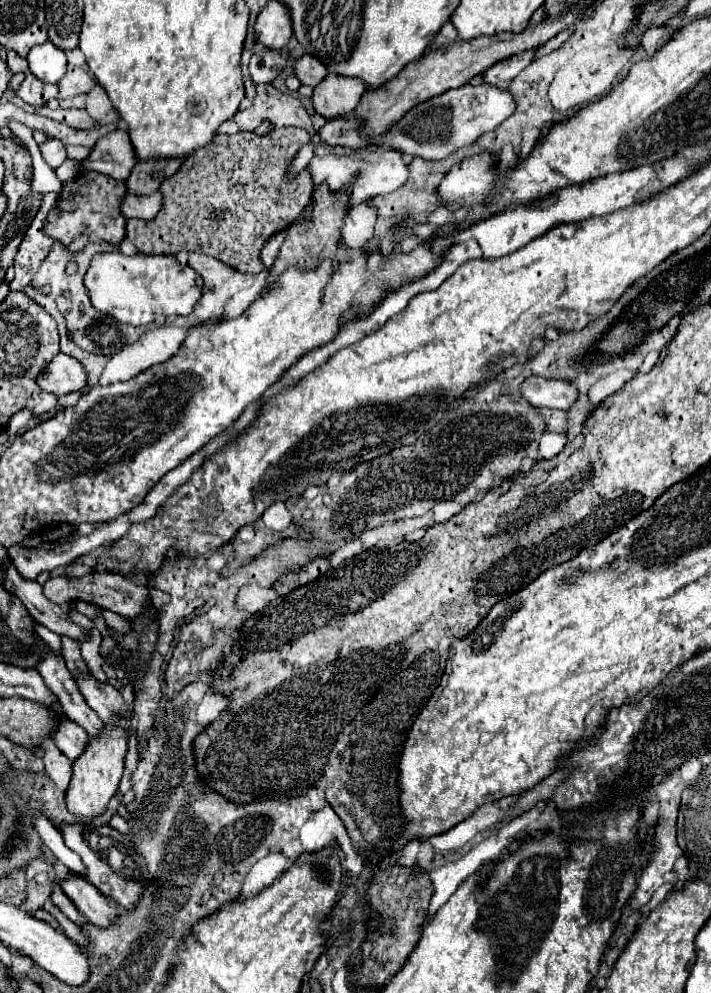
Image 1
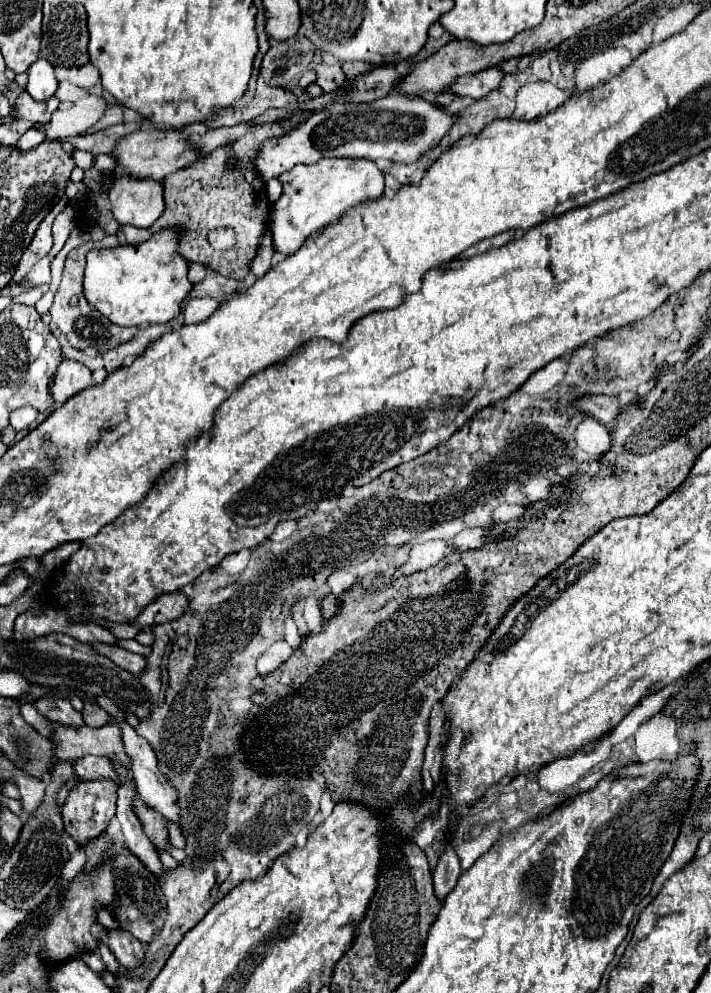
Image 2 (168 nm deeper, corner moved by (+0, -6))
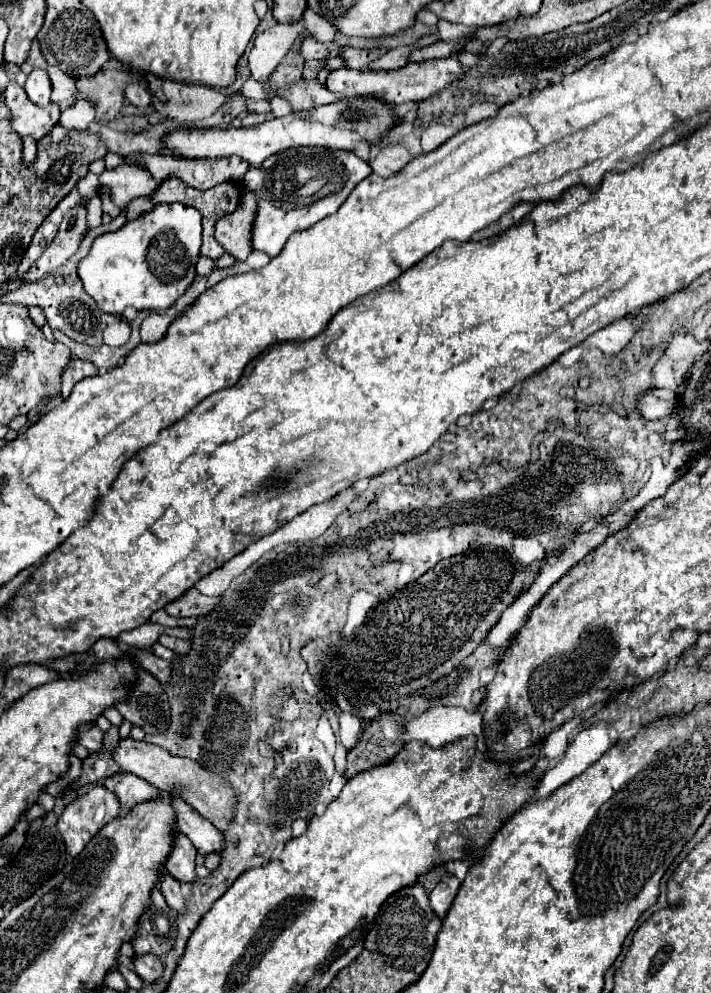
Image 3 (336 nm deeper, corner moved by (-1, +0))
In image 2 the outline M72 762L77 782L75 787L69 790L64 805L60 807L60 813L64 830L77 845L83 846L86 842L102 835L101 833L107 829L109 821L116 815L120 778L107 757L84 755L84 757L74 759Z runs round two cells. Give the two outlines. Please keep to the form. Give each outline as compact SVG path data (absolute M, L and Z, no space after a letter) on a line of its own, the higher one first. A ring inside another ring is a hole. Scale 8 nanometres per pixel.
M84 755L84 757L74 759L72 762L77 779L110 778L115 779L115 782L120 784L119 774L116 774L112 767L112 762L107 757Z
M77 779L75 787L69 790L64 805L60 807L63 828L77 845L83 846L107 829L109 821L116 815L117 790L115 779Z

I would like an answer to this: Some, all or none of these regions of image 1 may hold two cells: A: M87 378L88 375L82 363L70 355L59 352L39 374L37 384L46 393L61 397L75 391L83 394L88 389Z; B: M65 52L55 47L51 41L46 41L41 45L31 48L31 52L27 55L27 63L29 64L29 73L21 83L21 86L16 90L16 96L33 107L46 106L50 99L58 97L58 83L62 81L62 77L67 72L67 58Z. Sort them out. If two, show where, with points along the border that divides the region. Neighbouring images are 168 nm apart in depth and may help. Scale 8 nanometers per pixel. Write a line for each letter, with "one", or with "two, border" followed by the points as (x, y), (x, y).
A: one
B: two, border (30, 71), (40, 80), (57, 84)

